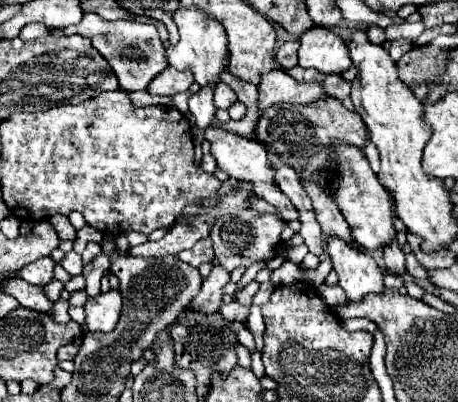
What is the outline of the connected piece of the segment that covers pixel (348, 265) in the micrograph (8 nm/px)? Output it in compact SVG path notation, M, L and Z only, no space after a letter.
M328 238L326 250L332 258L334 270L338 272L338 284L344 288L348 302L362 302L368 294L384 292L384 272L372 256L350 248L340 238Z

